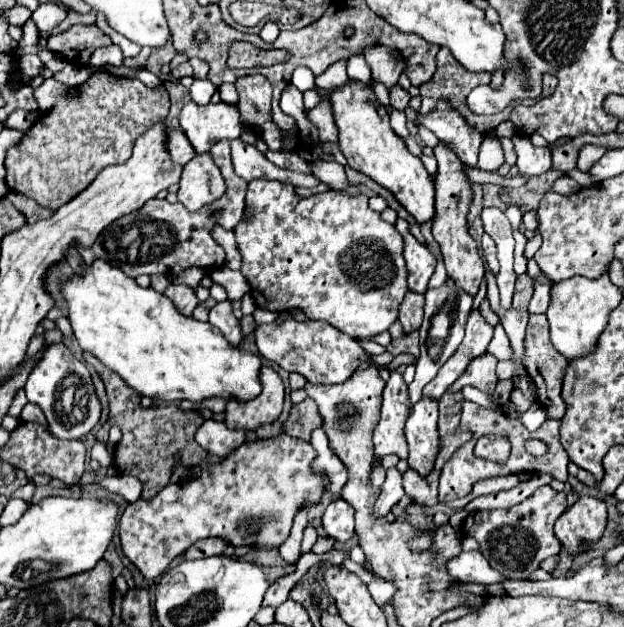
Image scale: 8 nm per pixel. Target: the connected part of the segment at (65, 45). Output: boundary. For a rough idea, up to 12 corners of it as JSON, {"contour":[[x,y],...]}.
{"contour":[[72,25],[48,39],[50,51],[88,63],[112,41],[96,25]]}

